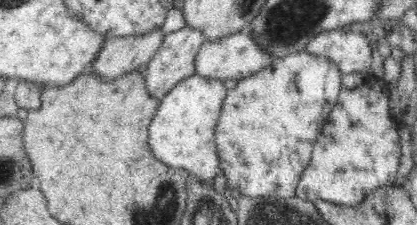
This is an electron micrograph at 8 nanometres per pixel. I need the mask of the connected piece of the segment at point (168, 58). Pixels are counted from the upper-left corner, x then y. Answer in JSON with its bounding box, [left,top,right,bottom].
[144,25,206,99]

